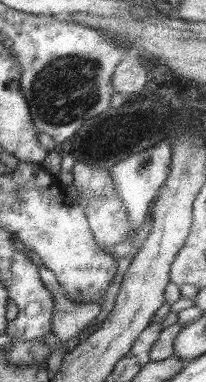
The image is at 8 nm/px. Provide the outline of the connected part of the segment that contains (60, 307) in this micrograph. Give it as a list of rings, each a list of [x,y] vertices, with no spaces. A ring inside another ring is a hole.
[[[40,266],[37,271],[43,286],[52,294],[50,332],[65,346],[68,340],[93,322],[99,314],[100,304],[86,304],[82,309],[81,306],[69,302],[67,294],[61,290],[50,270]]]

